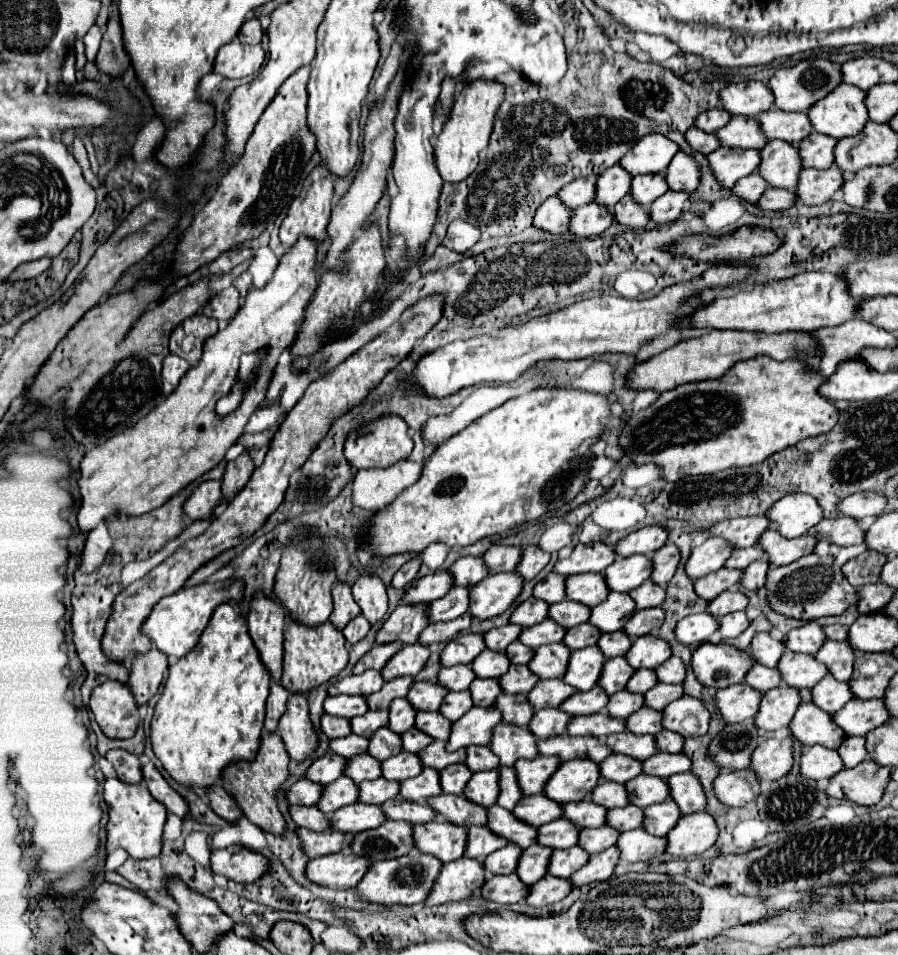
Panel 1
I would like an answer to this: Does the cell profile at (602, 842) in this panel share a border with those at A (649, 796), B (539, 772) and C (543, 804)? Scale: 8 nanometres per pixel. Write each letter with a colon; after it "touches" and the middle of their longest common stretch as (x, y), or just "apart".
A: apart
B: apart
C: apart

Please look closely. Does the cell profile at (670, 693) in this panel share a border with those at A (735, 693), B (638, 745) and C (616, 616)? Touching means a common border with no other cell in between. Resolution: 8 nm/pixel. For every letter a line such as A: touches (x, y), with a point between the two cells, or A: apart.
A: apart
B: apart
C: apart

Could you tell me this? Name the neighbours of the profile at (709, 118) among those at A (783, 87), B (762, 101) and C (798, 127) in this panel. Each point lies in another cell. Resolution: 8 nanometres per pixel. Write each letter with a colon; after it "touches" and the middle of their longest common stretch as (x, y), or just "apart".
A: apart
B: touches (724, 110)
C: apart

